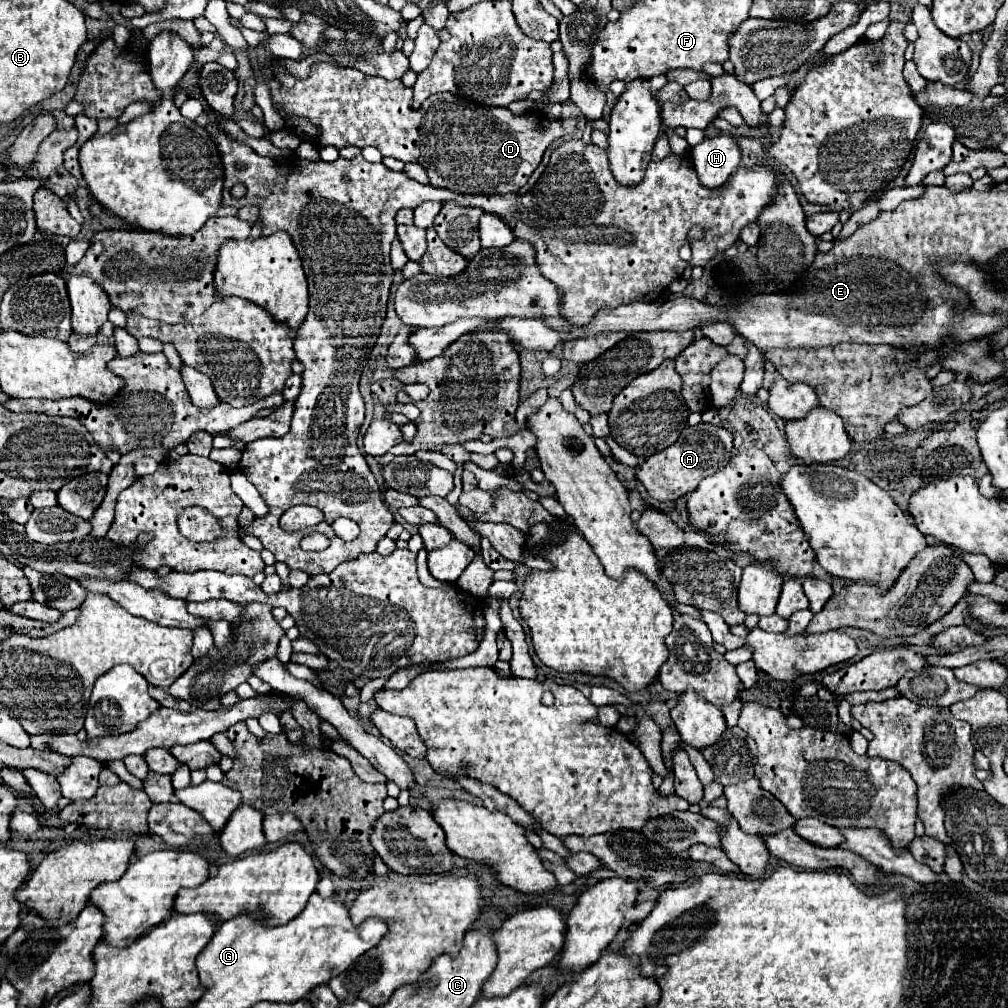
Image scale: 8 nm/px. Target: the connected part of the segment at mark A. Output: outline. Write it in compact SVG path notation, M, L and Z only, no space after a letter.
M699 424L695 428L685 428L677 442L653 458L647 458L641 466L635 468L637 480L645 486L647 494L655 500L677 500L689 492L693 492L705 476L715 474L723 466L729 464L733 456L733 434L725 428L717 428L713 424Z

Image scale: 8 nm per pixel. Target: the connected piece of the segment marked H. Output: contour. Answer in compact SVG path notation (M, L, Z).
M721 132L715 138L705 138L691 150L691 154L699 182L709 190L721 188L737 166L741 166L739 146L727 132Z

